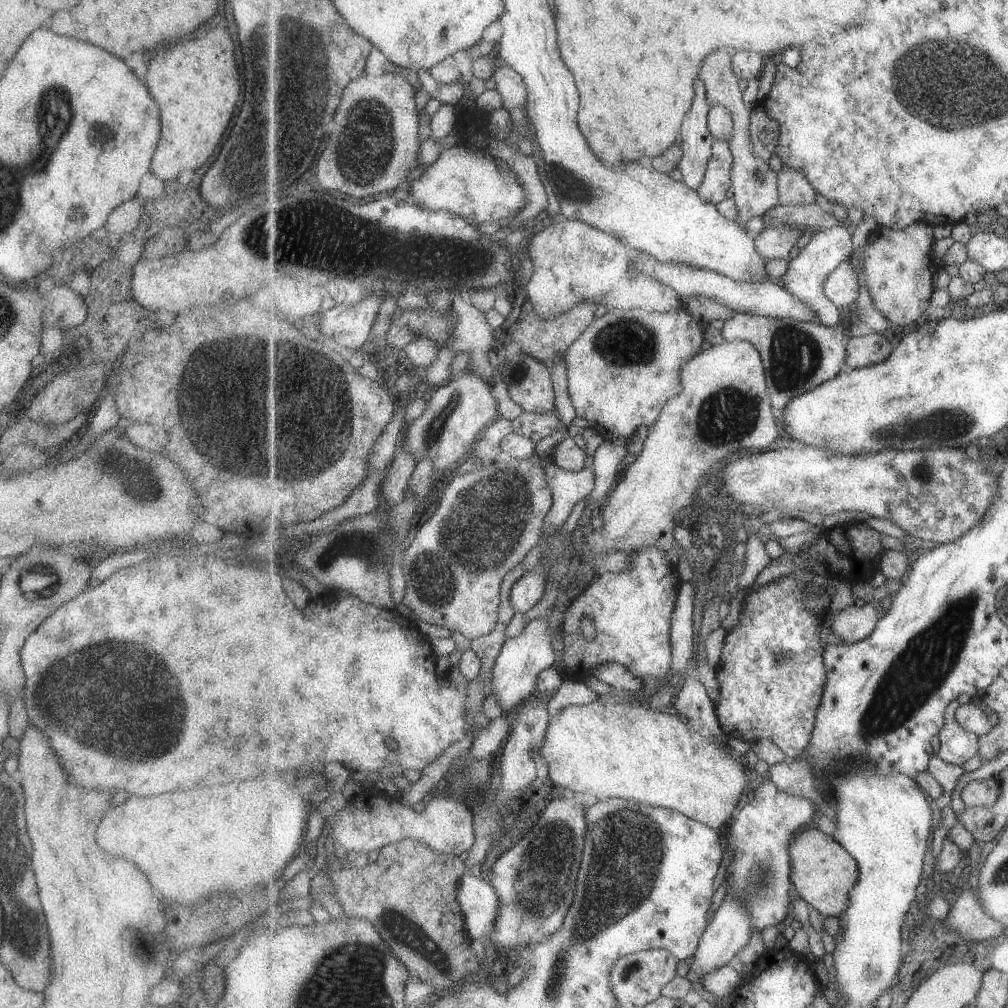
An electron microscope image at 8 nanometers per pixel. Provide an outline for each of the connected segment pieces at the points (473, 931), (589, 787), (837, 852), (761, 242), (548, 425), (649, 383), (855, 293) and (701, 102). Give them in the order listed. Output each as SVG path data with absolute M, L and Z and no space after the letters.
M467 872L458 880L457 896L463 914L466 916L466 928L469 936L473 939L482 940L485 934L494 929L496 923L500 907L500 898L496 888L490 881Z
M630 699L619 704L608 700L606 704L595 701L588 705L563 709L551 720L540 753L549 768L547 784L555 786L555 790L569 788L572 791L593 794L599 800L617 796L649 806L653 804L683 813L723 832L721 826L735 816L735 810L743 800L750 768L741 765L739 759L731 754L732 749L727 744L721 745L728 748L728 752L716 744L716 741L711 742L703 734L689 730L685 719L671 709L655 711L648 704L638 706Z
M817 829L801 830L790 846L791 857L791 880L794 890L803 898L810 908L814 907L825 917L841 918L842 914L849 908L851 889L859 880L859 863L855 857L831 836Z
M791 225L763 228L756 237L756 247L766 261L775 260L775 258L783 258L788 261L791 250L795 248L795 244L798 244L804 232L804 228Z
M558 410L541 414L537 412L524 412L512 421L514 424L514 432L530 438L536 444L541 439L551 436L564 428L561 422Z
M685 304L667 312L609 308L604 316L597 317L591 323L566 352L569 396L576 416L587 419L604 440L631 438L641 426L645 426L649 432L667 401L682 393L682 366L703 350L704 328L705 324L695 321Z
M849 261L843 262L832 272L825 281L826 295L840 309L852 308L860 297L862 290L858 272Z
M702 79L695 80L695 98L691 111L687 112L681 126L683 156L679 169L683 181L689 188L695 189L703 184L709 161L713 156L716 138L710 129L709 112L713 110L707 95L707 86Z

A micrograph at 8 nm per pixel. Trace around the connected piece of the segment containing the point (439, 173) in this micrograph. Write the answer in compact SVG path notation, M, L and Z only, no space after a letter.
M463 143L443 150L436 161L426 167L418 179L412 181L410 190L411 201L414 201L415 204L433 211L454 212L477 225L505 218L517 210L521 211L527 204L525 194L526 190L515 172L510 170L508 175L503 176L495 164L495 157L492 157L485 150L474 149Z

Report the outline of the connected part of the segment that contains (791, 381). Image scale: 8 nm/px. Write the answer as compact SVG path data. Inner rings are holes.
M737 312L725 321L721 333L729 342L737 339L752 342L762 353L767 390L775 404L774 412L779 422L783 422L781 427L784 426L786 406L795 397L817 388L841 373L841 366L847 362L847 345L851 338L850 332L842 325L827 326L819 319L798 321Z

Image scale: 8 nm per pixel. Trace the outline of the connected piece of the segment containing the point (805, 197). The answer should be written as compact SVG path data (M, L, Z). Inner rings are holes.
M783 166L778 173L779 202L781 205L812 205L818 192L803 171Z

